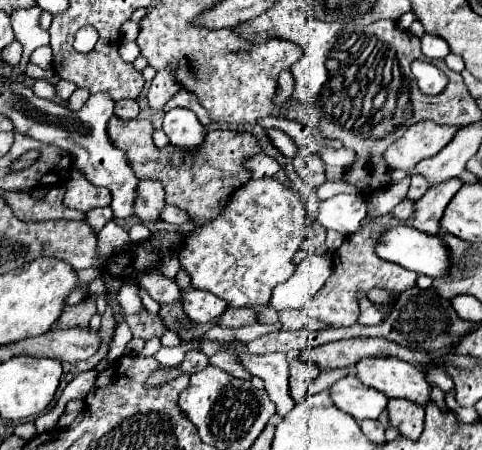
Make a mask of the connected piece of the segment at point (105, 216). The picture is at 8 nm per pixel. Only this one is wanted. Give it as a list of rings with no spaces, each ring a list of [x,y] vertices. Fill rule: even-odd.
[[[97,207],[97,209],[91,209],[87,213],[87,219],[85,221],[91,225],[93,233],[99,233],[99,229],[103,229],[103,225],[107,221],[111,221],[111,219],[113,219],[113,213],[111,213],[109,207]]]

